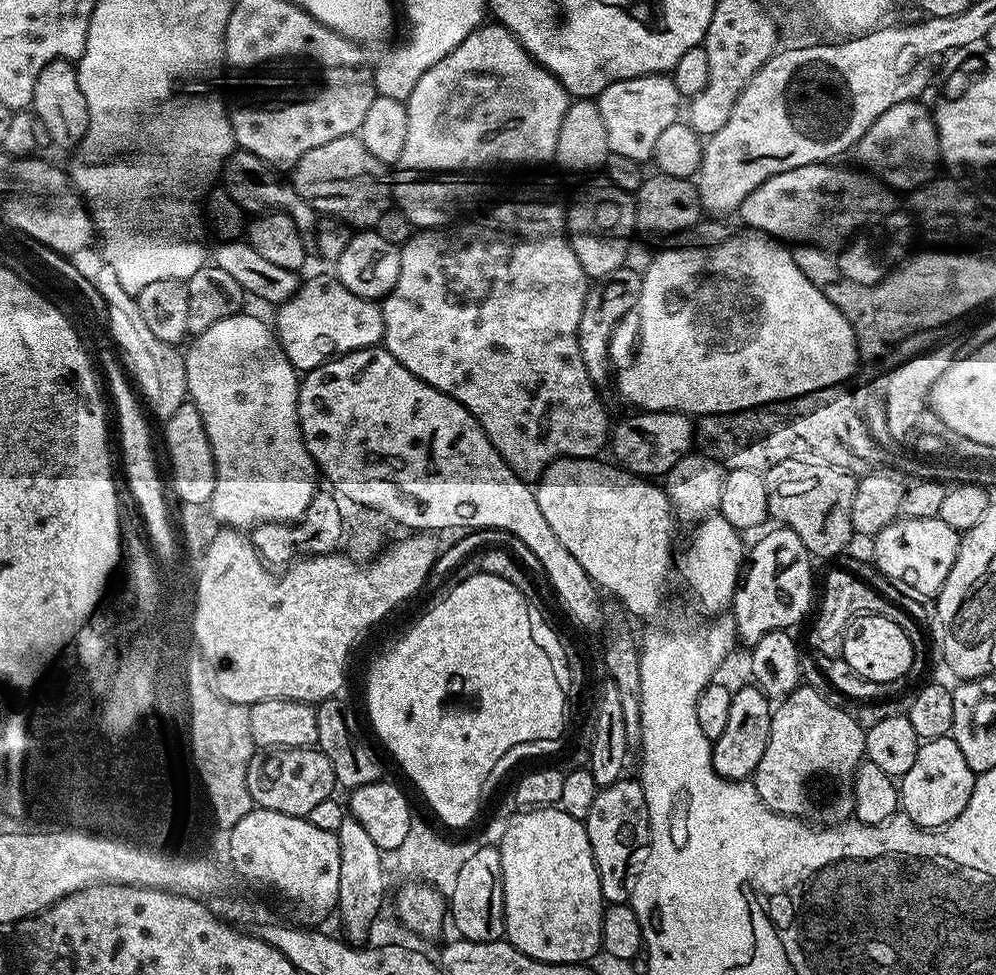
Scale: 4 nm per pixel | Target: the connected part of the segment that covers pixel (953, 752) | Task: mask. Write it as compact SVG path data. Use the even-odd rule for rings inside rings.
M951 735L925 740L918 750L918 758L914 758L914 766L899 777L899 807L903 815L909 816L920 828L939 830L966 810L976 777L977 773L972 772L965 755L958 750L958 742L954 742Z

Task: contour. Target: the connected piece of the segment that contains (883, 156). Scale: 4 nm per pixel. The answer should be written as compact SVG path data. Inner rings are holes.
M916 100L890 106L890 110L886 110L886 114L882 114L882 118L878 118L870 130L866 130L864 137L855 146L854 155L865 164L863 167L873 177L879 178L893 189L911 189L923 185L933 175L932 167L936 160L938 164L940 156L940 137L936 134L933 113L927 112Z

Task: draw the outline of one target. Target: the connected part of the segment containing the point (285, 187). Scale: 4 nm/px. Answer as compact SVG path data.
M237 150L224 163L222 186L230 198L234 198L234 202L244 208L245 213L263 214L269 210L284 212L294 222L294 226L298 226L298 234L302 234L304 245L315 245L318 213L304 201L302 194L298 194L298 190L287 179L279 180L276 176L279 176L277 169L258 158L258 154Z

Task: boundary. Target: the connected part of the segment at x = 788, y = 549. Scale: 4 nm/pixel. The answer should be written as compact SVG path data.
M784 525L773 529L749 547L744 575L730 605L737 639L748 646L759 642L766 633L793 629L812 606L813 557L794 530Z

